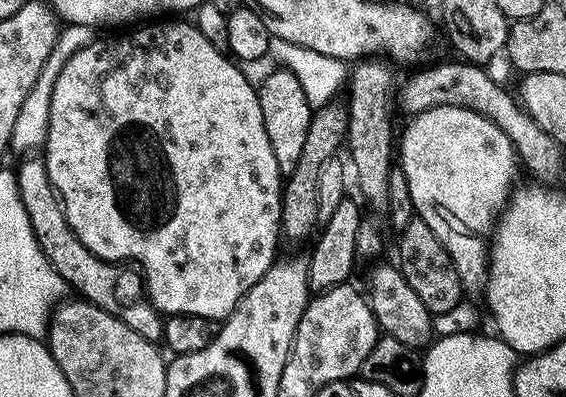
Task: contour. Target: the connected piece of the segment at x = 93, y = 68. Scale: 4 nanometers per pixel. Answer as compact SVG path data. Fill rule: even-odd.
M165 21L162 25L145 25L142 29L133 29L130 33L119 34L118 37L105 37L102 41L94 39L75 51L75 55L71 55L71 59L63 63L63 71L59 71L55 87L51 91L51 111L43 146L43 160L67 223L79 243L83 243L83 247L87 247L87 251L97 257L104 261L136 263L140 266L145 278L147 300L163 315L186 313L210 319L228 317L241 301L246 289L259 283L259 279L272 267L278 256L277 237L282 236L283 175L279 171L279 163L275 163L271 142L267 140L267 131L263 127L263 111L259 111L254 82L249 82L241 74L240 64L234 63L217 49L220 48L206 39L198 31L196 24Z

